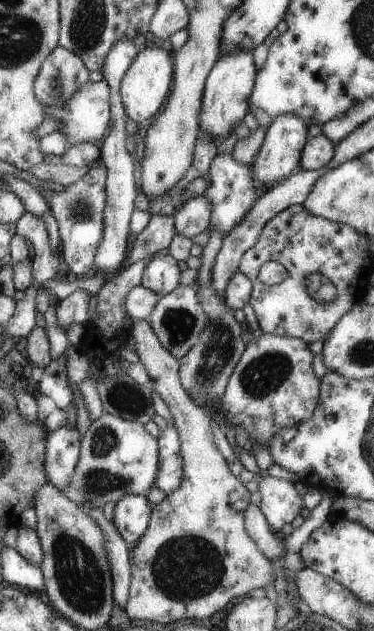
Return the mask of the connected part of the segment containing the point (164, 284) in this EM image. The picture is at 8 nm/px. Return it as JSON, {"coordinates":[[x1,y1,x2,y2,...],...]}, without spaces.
{"coordinates":[[167,254,155,255,143,268,140,285,157,295,165,295,178,286,179,274,183,266]]}

